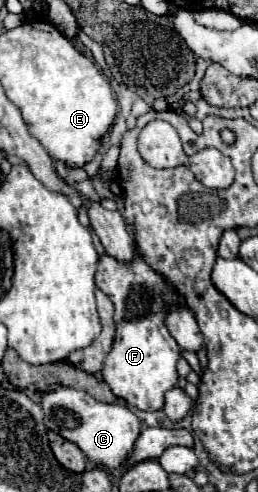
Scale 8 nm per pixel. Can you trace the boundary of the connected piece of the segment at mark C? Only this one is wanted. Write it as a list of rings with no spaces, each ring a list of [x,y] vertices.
[[[61,386],[51,392],[43,392],[41,396],[41,408],[45,414],[45,426],[65,440],[77,444],[83,454],[103,466],[103,468],[119,468],[127,454],[133,448],[133,442],[137,440],[141,432],[141,424],[137,416],[123,404],[103,404],[91,398],[89,394],[83,394],[83,390]]]

